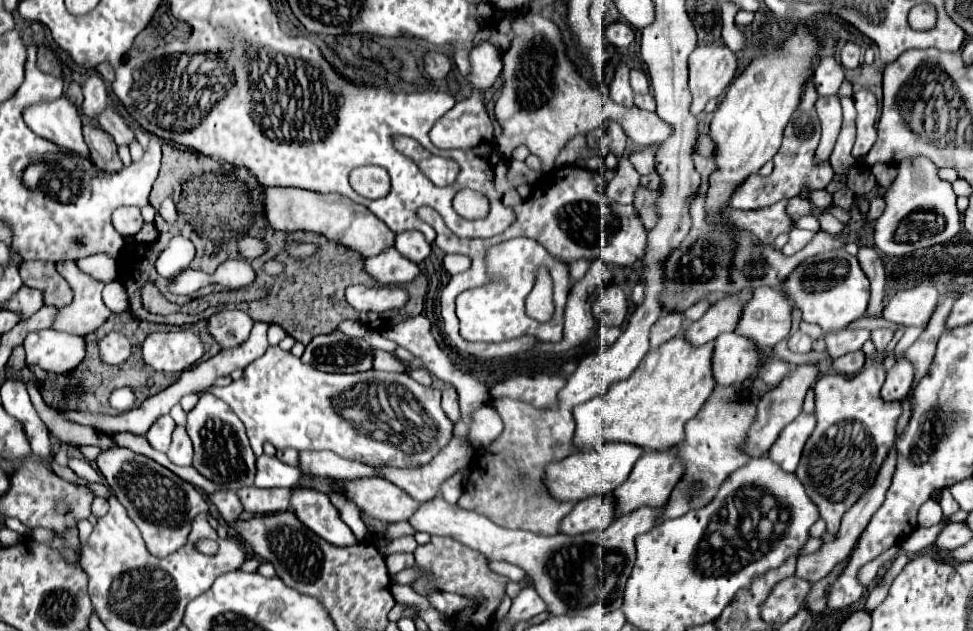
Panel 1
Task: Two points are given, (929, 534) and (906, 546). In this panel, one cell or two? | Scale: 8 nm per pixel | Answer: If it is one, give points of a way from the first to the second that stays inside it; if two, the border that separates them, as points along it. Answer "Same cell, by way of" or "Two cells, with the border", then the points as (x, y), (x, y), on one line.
Same cell, by way of (919, 541)

